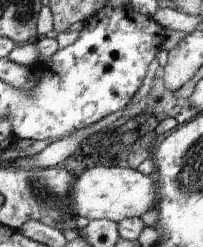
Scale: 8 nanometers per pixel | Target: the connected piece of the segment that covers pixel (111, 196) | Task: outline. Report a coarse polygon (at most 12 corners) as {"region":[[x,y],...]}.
{"region":[[123,163],[86,168],[74,214],[140,218],[156,208],[154,175]]}

